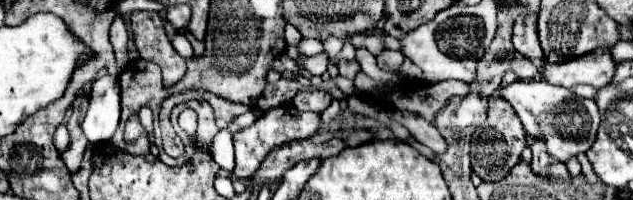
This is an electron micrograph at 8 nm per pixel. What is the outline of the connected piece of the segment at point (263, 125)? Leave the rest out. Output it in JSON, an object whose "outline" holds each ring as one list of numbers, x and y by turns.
{"outline":[[286,103,280,105,276,109,266,111,252,127,240,129,234,133,234,149,236,149,236,169,234,169,234,177,238,179,252,179,252,175,258,171,260,163,264,161,264,157,274,149,280,147,284,143,292,143,292,141,302,141,306,137,312,137,318,129,318,121,320,115,318,113,300,113,294,105]]}

